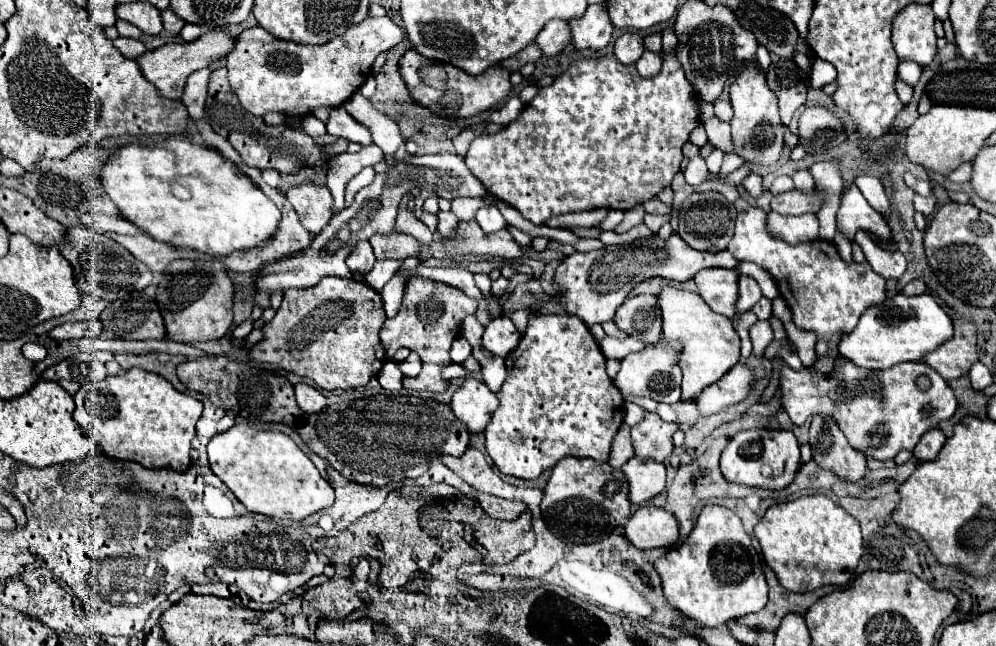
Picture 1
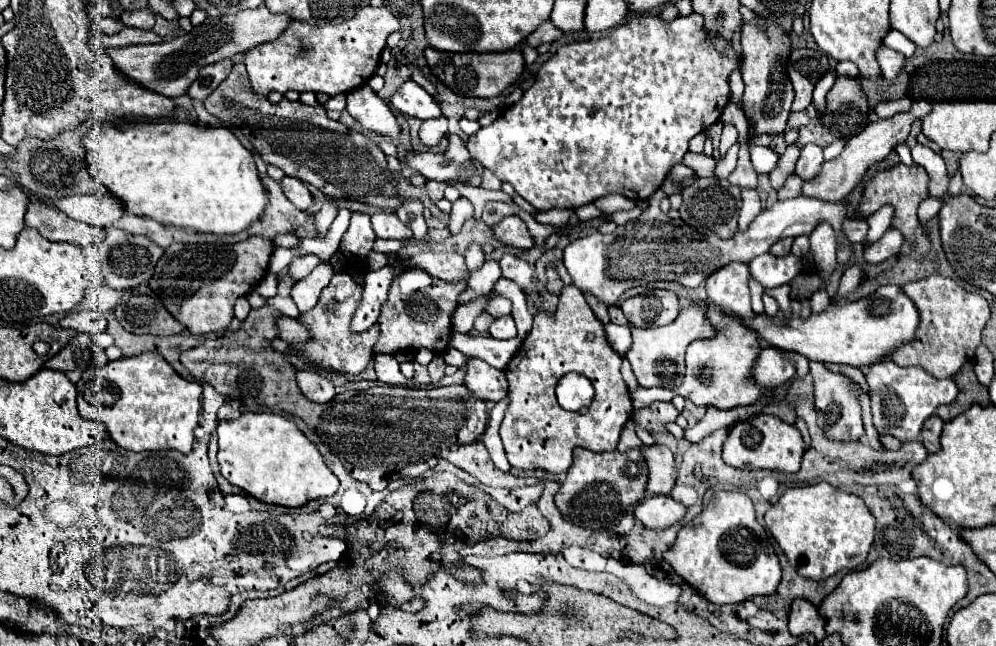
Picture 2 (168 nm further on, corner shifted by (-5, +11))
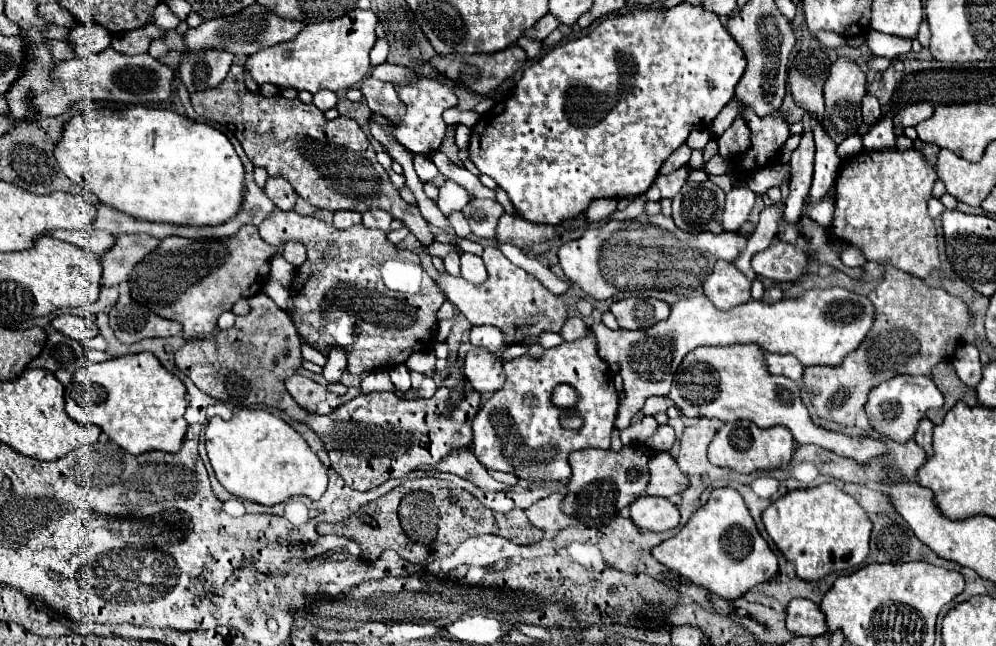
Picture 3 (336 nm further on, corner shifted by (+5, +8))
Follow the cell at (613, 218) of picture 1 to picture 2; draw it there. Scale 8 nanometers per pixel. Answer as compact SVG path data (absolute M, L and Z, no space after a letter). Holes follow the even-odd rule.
M584 204L584 206L576 208L574 212L576 212L576 216L578 216L578 220L580 220L580 222L594 220L594 218L600 218L600 216L602 216L602 212L600 212L594 204Z

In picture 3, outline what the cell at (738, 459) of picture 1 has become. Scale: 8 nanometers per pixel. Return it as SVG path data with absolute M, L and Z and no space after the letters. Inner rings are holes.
M736 421L726 423L716 433L708 447L708 459L716 467L728 467L738 473L752 473L752 471L766 471L766 469L784 469L788 467L794 453L794 437L784 427L770 427L760 429L750 421Z

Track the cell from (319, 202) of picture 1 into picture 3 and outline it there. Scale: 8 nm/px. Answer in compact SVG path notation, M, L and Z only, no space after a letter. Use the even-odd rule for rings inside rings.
M268 177L264 187L268 199L280 209L280 211L292 211L296 203L296 191L284 177Z

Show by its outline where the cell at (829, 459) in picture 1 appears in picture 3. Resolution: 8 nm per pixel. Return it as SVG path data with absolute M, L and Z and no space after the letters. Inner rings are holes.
M884 265L884 269L884 281L868 295L876 309L876 321L860 347L848 353L842 365L804 367L802 381L806 389L814 393L814 409L820 417L840 425L854 423L858 411L866 405L868 393L880 385L880 381L896 375L930 375L936 363L950 359L956 345L962 343L962 333L970 321L968 307L962 299L930 287L922 279L898 271L892 265Z

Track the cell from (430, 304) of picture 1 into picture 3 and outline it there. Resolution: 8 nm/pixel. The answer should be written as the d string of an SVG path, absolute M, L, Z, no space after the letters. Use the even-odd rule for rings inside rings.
M274 211L270 213L260 229L260 237L278 249L286 241L302 241L308 249L308 259L296 269L290 301L286 311L290 313L298 335L322 355L334 345L344 349L348 355L348 371L352 375L370 373L376 369L390 369L404 363L412 353L432 349L432 331L436 325L436 311L444 303L444 295L430 275L422 269L416 253L398 249L392 245L384 231L354 225L352 229L340 231L334 225L326 225L316 217L304 217L296 211Z

